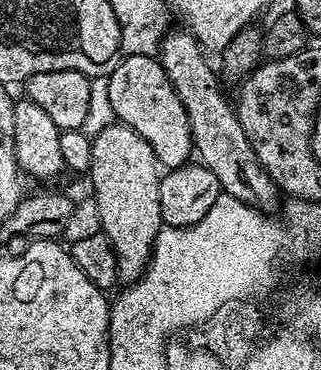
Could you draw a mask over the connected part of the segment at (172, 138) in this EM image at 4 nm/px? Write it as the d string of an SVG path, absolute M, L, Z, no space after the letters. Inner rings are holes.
M154 56L125 58L108 77L112 112L117 121L140 132L140 136L144 136L144 140L152 144L152 152L158 156L159 163L189 163L192 158L192 143L188 116L182 113L182 102L175 95L172 84L166 81L166 73L159 59Z

